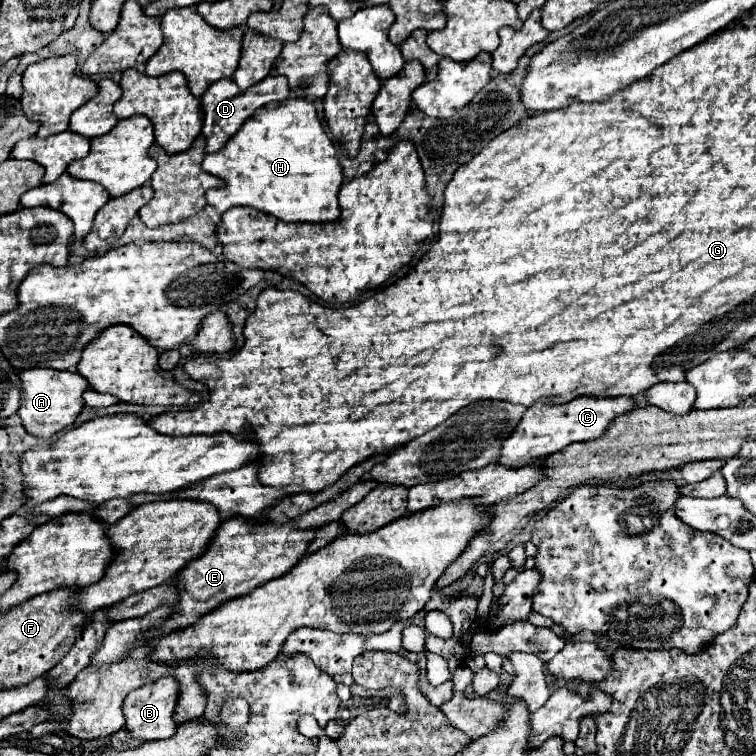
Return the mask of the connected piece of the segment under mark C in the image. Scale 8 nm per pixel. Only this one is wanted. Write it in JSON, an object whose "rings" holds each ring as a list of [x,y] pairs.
{"rings":[[[577,396],[575,400],[571,400],[567,404],[559,404],[559,406],[537,402],[531,408],[527,408],[521,422],[513,430],[513,434],[503,442],[499,462],[515,468],[519,464],[521,466],[529,464],[537,458],[547,458],[551,454],[563,450],[571,442],[599,438],[615,418],[629,414],[633,408],[635,408],[635,400],[629,396],[617,396],[617,398]]]}

